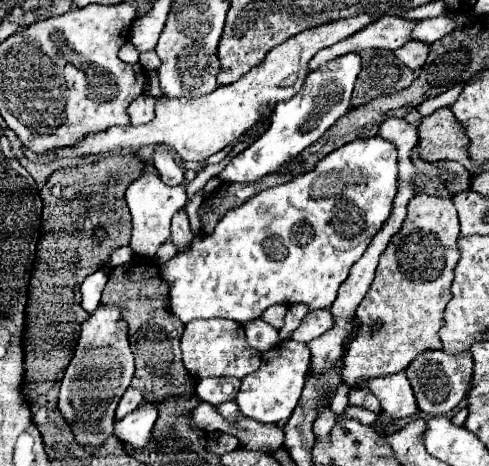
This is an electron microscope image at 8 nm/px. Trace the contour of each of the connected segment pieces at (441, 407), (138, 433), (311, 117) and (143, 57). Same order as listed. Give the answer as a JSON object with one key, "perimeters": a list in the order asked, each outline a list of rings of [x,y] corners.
{"perimeters":[[[[442,350],[422,352],[406,370],[408,380],[412,384],[418,410],[428,416],[440,416],[448,414],[452,408],[458,406],[458,402],[466,396],[470,378],[472,378],[472,356],[470,352],[464,352],[460,356],[448,356]]],[[[146,404],[142,408],[136,408],[134,412],[126,414],[118,422],[118,438],[124,444],[130,444],[132,448],[144,448],[148,440],[152,438],[152,426],[156,422],[158,410],[154,404]]],[[[348,54],[340,56],[340,60],[324,64],[324,68],[318,68],[316,72],[310,72],[304,82],[304,88],[296,92],[296,96],[276,104],[270,128],[252,146],[234,156],[218,178],[224,182],[256,182],[266,174],[276,172],[276,168],[298,156],[306,146],[314,144],[340,116],[350,112],[352,90],[360,70],[360,56]]],[[[154,50],[142,52],[140,54],[140,62],[142,62],[144,70],[158,70],[160,68],[160,58],[158,58],[158,54]]]]}

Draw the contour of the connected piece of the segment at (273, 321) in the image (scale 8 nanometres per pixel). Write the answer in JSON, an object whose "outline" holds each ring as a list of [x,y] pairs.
{"outline":[[[274,304],[274,306],[268,306],[266,310],[264,310],[264,314],[262,314],[262,320],[264,322],[268,322],[270,326],[274,326],[274,328],[282,328],[284,326],[284,316],[286,316],[286,306],[282,306],[282,304]]]}

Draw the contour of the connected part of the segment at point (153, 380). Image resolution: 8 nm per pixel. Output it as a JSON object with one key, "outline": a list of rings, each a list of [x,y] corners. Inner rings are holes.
{"outline":[[[134,254],[124,266],[116,266],[110,272],[108,284],[102,292],[102,304],[116,304],[122,310],[124,320],[130,326],[130,344],[136,356],[136,374],[132,378],[132,388],[140,388],[148,402],[160,402],[168,398],[168,392],[178,392],[178,396],[192,396],[190,376],[182,364],[180,336],[184,324],[170,314],[164,304],[168,298],[168,286],[162,280],[160,264],[156,258],[148,260]],[[186,386],[186,392],[184,392]]]}

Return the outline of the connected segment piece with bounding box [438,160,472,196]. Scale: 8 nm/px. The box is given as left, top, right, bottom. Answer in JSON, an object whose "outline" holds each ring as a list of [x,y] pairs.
{"outline":[[[442,160],[442,162],[438,162],[438,166],[440,166],[440,170],[446,170],[446,172],[452,172],[452,174],[454,174],[454,180],[446,184],[450,196],[454,196],[454,194],[458,194],[458,192],[470,188],[472,174],[470,174],[462,164],[450,162],[450,160]]]}

